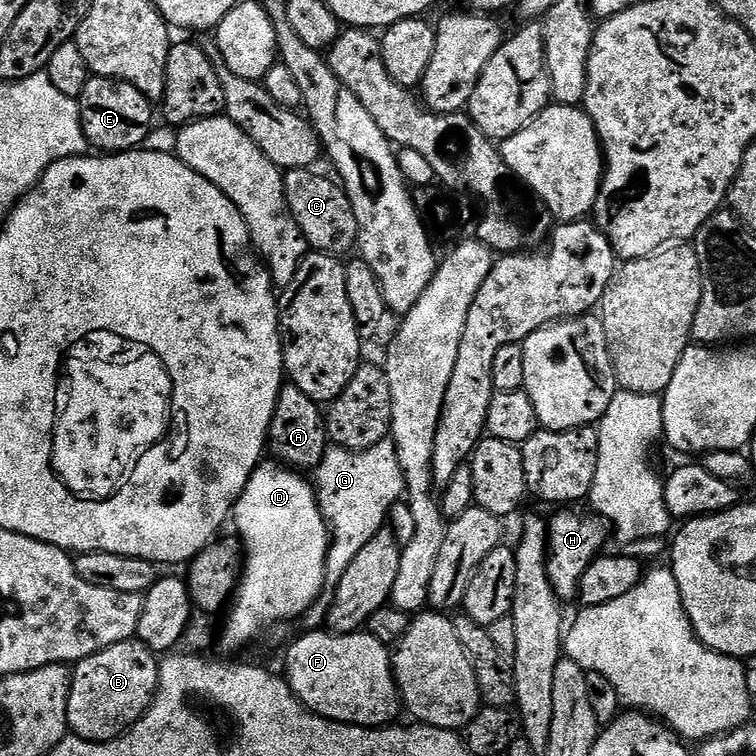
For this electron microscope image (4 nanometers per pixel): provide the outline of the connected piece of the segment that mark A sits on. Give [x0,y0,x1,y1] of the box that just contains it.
[267,382,330,474]

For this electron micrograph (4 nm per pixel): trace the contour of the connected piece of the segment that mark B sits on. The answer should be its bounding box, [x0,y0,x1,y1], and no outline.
[68,638,160,744]

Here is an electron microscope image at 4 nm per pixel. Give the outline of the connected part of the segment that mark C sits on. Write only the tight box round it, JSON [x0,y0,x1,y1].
[284,168,360,257]

